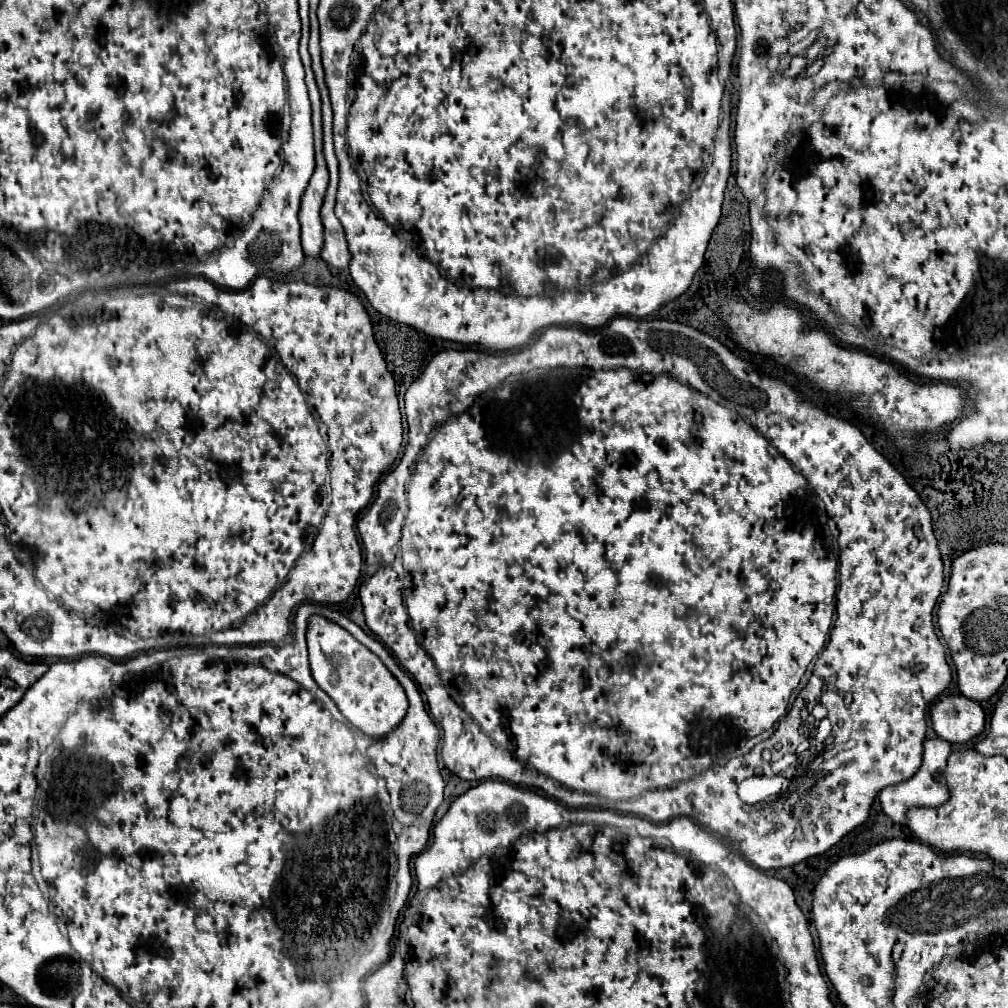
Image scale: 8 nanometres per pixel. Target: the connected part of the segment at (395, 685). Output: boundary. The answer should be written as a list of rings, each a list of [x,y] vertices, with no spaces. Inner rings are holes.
[[[310,615],[306,641],[314,681],[332,697],[340,713],[356,729],[378,739],[402,723],[402,717],[408,709],[404,689],[370,649],[356,641],[346,629],[320,615]]]

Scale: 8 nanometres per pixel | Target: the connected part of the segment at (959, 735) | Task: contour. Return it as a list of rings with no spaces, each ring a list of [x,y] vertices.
[[[964,695],[942,697],[930,709],[932,727],[948,743],[966,743],[984,729],[984,711],[980,703]]]

